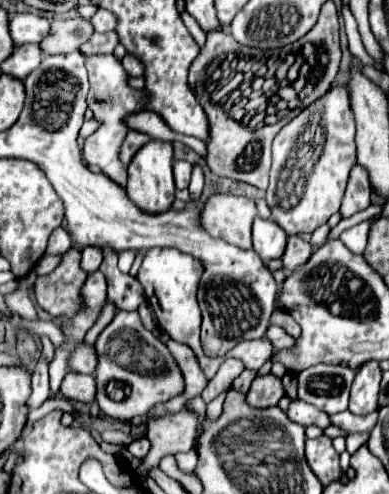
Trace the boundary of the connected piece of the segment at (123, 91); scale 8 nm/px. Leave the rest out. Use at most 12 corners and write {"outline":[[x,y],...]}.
{"outline":[[115,55],[87,57],[87,103],[103,125],[83,157],[125,187],[123,115],[147,97]]}

